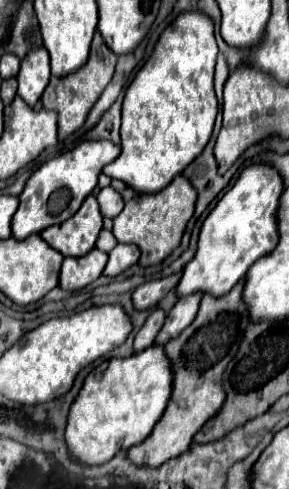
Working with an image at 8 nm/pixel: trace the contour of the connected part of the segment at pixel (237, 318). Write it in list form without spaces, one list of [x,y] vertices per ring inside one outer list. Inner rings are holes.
[[[242,278],[224,298],[204,296],[192,326],[184,328],[184,334],[172,338],[172,342],[166,344],[166,354],[172,360],[174,370],[172,398],[166,406],[164,416],[154,426],[152,434],[144,442],[128,450],[128,458],[134,464],[156,468],[166,460],[180,456],[192,444],[194,434],[222,408],[224,404],[222,374],[228,362],[236,356],[244,330],[250,324],[250,314],[242,300],[244,282],[246,278]]]

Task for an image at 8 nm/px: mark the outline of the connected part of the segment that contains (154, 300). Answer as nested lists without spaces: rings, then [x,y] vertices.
[[[176,272],[176,274],[170,274],[166,278],[160,278],[160,280],[150,280],[142,286],[138,286],[132,294],[132,300],[134,300],[134,306],[138,310],[146,310],[146,308],[152,308],[156,306],[172,288],[176,288],[176,284],[180,282],[180,276],[182,272]]]

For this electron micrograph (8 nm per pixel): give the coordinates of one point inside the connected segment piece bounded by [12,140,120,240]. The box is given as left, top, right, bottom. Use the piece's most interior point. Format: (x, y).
(56, 190)

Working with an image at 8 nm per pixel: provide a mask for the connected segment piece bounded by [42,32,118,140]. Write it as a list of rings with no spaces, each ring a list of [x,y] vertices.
[[[96,32],[92,46],[90,46],[88,62],[80,70],[74,70],[72,74],[66,74],[64,78],[50,78],[50,84],[46,86],[46,90],[42,94],[42,104],[44,104],[44,108],[54,110],[58,114],[58,138],[60,140],[64,140],[68,134],[72,134],[74,130],[78,130],[84,124],[96,98],[102,94],[106,84],[112,80],[116,60],[118,60],[118,56],[112,54],[112,50],[108,50],[102,36]]]

